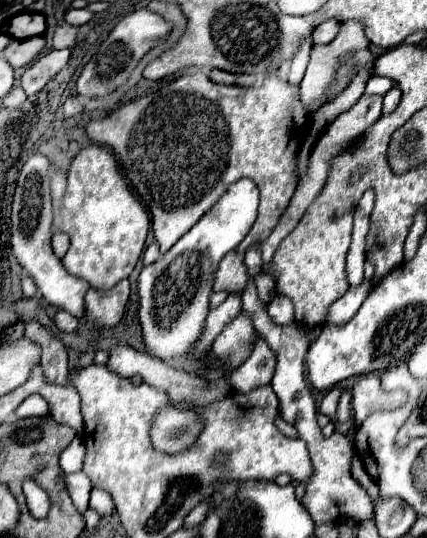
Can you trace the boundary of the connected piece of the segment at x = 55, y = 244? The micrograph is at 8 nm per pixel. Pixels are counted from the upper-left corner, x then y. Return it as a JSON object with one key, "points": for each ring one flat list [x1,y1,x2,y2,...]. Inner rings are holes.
{"points":[[54,234,52,236,52,250,58,258,64,258,64,254,68,250,68,244,70,244,70,240,68,240,66,234]]}

